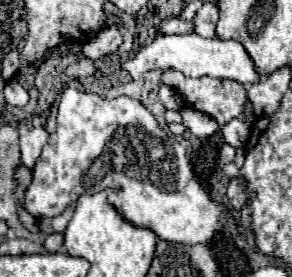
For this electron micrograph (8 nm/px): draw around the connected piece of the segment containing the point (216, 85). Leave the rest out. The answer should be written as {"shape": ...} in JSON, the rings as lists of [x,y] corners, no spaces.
{"shape":[[[165,70],[163,72],[163,82],[171,88],[175,88],[183,100],[185,100],[185,106],[193,108],[193,110],[199,110],[203,114],[209,114],[211,118],[215,118],[219,124],[227,124],[229,120],[233,118],[239,118],[243,114],[243,106],[247,102],[247,92],[243,88],[243,84],[239,82],[233,82],[233,80],[223,80],[223,78],[209,78],[209,76],[203,76],[203,78],[187,78],[183,76],[181,72],[177,70]]]}

